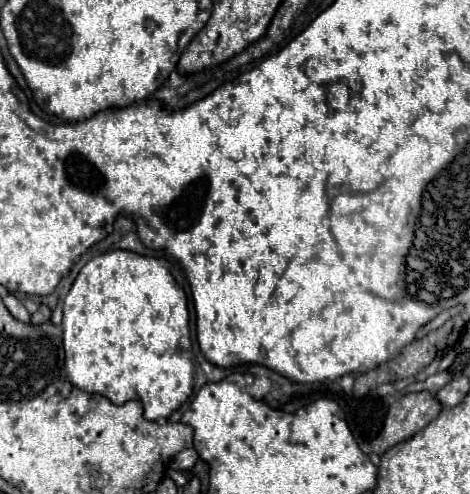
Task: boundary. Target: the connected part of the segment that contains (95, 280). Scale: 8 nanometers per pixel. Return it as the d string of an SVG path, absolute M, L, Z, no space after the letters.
M116 249L88 261L64 299L62 329L66 377L74 387L104 395L116 405L138 399L144 405L144 417L150 421L172 415L192 395L196 361L188 331L186 293L170 275L164 259Z

